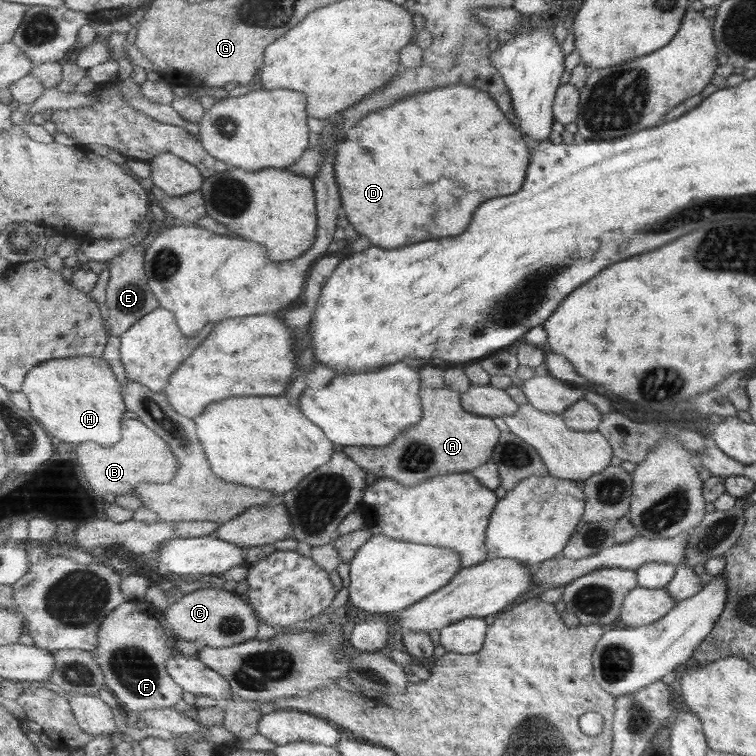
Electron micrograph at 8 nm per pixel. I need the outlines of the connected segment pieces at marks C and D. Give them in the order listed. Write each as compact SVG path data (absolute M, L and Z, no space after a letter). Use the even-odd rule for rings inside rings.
M211 586L187 593L164 613L179 638L213 648L230 647L255 639L261 622L256 615L256 609L244 596Z
M465 83L420 92L368 114L348 132L336 151L337 182L351 224L381 248L401 248L431 238L463 234L479 204L489 198L515 194L523 188L531 154L523 131L511 122L488 92ZM413 146L429 146L429 160L435 164L427 166L427 174L433 178L423 178L417 174L417 168L413 168L415 162L409 152ZM441 164L443 178L437 174Z

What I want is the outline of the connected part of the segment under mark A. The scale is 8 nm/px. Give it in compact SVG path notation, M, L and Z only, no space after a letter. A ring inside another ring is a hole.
M423 386L421 390L422 406L425 408L425 420L409 428L405 434L397 436L393 444L385 447L353 447L347 446L343 452L353 461L362 466L368 473L372 472L377 478L393 478L405 486L417 486L427 478L441 476L441 474L471 473L471 470L492 461L495 448L500 443L502 432L497 428L491 417L476 416L467 412L461 404L461 395L455 390L445 388L431 388Z

